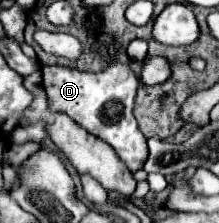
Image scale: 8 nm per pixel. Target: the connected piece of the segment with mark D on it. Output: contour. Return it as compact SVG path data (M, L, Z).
M112 64L98 74L88 74L64 66L46 66L42 68L42 86L48 96L50 112L64 112L78 126L108 142L116 150L118 158L128 166L128 170L136 172L144 166L148 158L148 146L146 136L140 132L138 122L132 114L138 78L130 70L130 66Z

